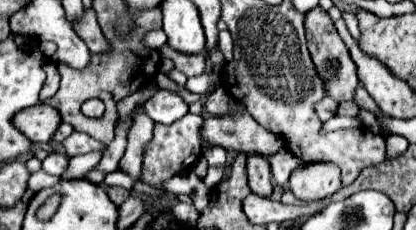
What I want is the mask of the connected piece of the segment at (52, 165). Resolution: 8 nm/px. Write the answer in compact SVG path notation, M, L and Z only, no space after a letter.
M49 154L43 160L43 170L53 176L61 176L67 170L67 166L69 166L69 158L63 154Z

